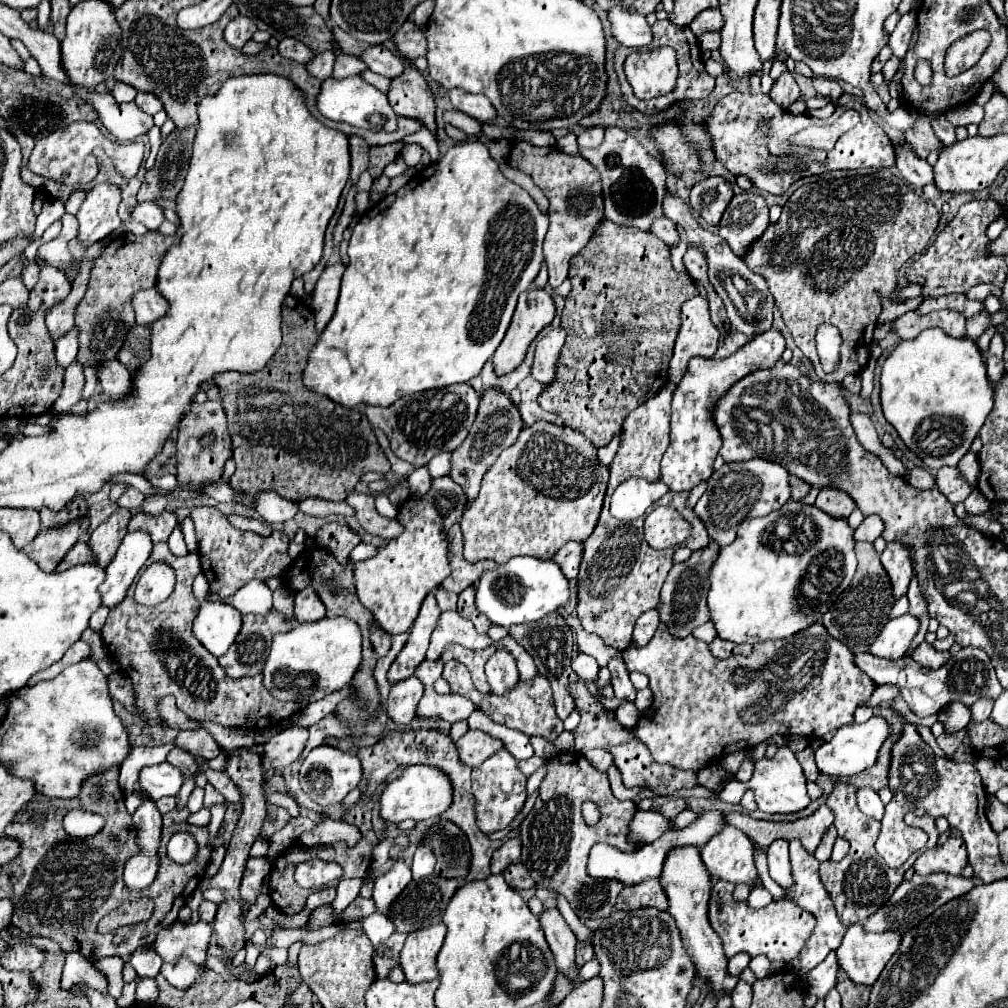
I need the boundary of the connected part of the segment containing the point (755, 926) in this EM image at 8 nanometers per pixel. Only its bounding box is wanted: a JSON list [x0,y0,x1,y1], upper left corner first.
[708,881,814,961]

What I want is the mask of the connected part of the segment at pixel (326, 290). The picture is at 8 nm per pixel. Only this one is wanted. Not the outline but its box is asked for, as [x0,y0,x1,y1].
[312,263,346,333]

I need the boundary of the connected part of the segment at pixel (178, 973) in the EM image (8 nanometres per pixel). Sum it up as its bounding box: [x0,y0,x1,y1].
[162,957,204,989]

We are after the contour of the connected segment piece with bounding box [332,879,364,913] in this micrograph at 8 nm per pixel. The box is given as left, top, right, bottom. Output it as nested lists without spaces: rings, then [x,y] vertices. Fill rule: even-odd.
[[[350,879],[348,883],[338,883],[336,899],[332,901],[332,911],[342,913],[342,909],[346,909],[358,897],[362,883],[364,883],[364,879]]]

